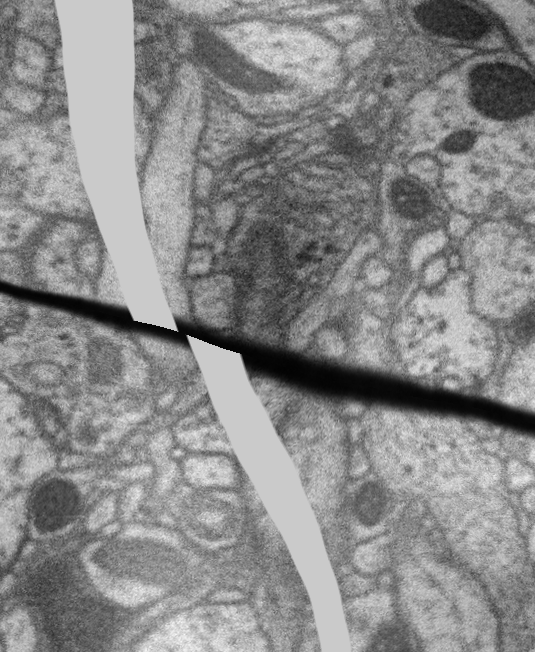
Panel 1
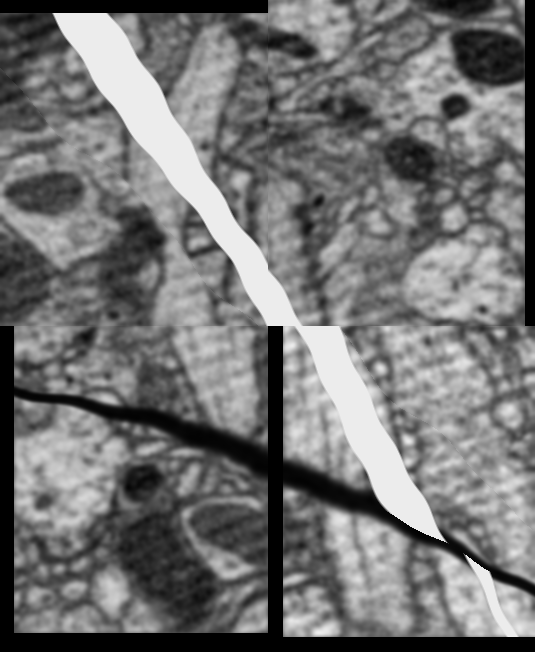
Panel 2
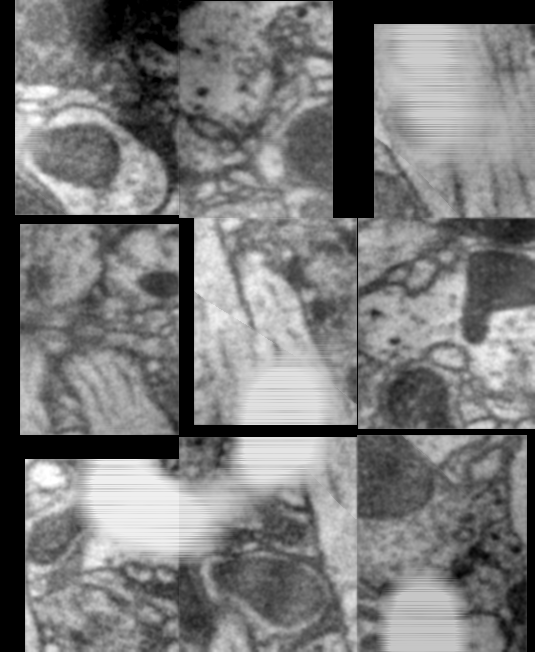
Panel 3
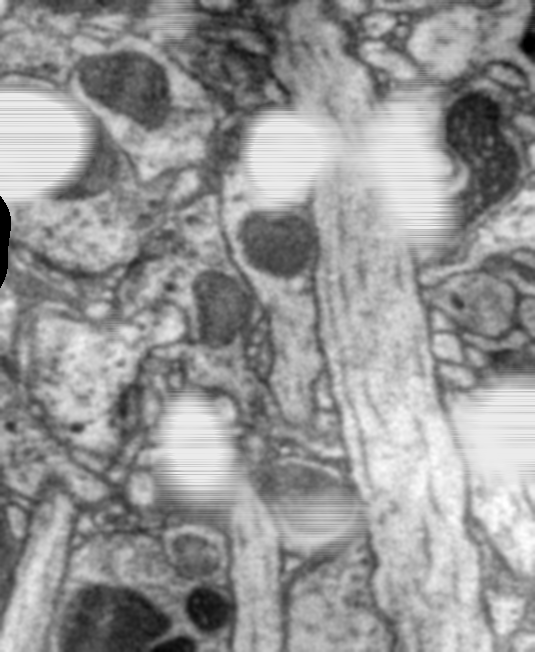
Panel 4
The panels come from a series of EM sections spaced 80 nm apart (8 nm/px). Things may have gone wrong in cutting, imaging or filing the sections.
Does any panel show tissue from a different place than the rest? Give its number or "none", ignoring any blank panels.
none

